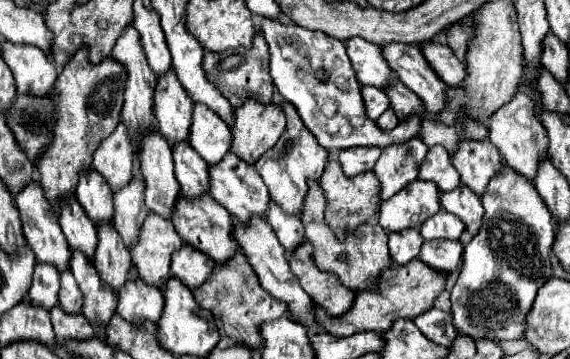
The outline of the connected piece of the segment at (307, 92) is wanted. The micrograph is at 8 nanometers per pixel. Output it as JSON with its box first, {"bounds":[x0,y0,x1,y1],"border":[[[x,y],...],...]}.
{"bounds":[259,18,421,150],"border":[[[263,18],[259,30],[269,46],[271,78],[279,94],[297,108],[303,124],[325,150],[345,150],[353,146],[385,148],[389,144],[403,144],[417,138],[421,116],[409,116],[391,132],[383,132],[377,126],[357,126],[357,78],[341,40],[319,30],[271,18]]]}

